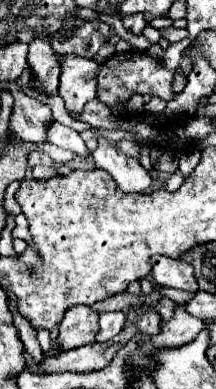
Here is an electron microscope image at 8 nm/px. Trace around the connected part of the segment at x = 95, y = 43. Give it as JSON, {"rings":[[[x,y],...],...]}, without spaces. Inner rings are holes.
{"rings":[[[84,22],[74,36],[68,40],[62,40],[62,32],[52,36],[52,48],[58,54],[78,54],[84,58],[94,58],[96,52],[108,42],[110,38],[110,26],[106,22]]]}

